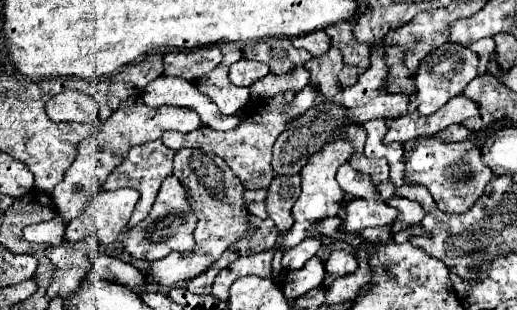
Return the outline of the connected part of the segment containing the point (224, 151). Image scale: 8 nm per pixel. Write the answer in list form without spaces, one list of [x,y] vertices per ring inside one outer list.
[[[278,94],[266,100],[266,112],[256,112],[252,114],[248,120],[244,120],[236,130],[228,130],[228,132],[218,132],[212,130],[208,126],[200,126],[194,132],[188,134],[180,134],[180,132],[164,132],[162,142],[172,148],[172,150],[180,150],[180,148],[200,148],[202,152],[214,152],[218,154],[228,166],[230,170],[242,180],[242,184],[246,188],[268,188],[274,174],[272,174],[272,146],[278,138],[278,134],[286,128],[288,118],[284,118],[284,102],[292,100],[294,94]]]

